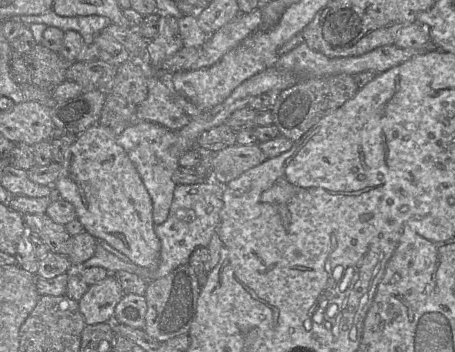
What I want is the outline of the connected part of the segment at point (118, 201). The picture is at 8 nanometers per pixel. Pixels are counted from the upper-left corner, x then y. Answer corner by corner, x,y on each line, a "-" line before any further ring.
99,123
79,134
65,152
59,177
53,186
57,197
73,204
77,219
85,231
97,240
107,241
130,262
147,270
155,270
159,264
161,243
154,231
152,200
134,164
117,143
117,137
118,131

